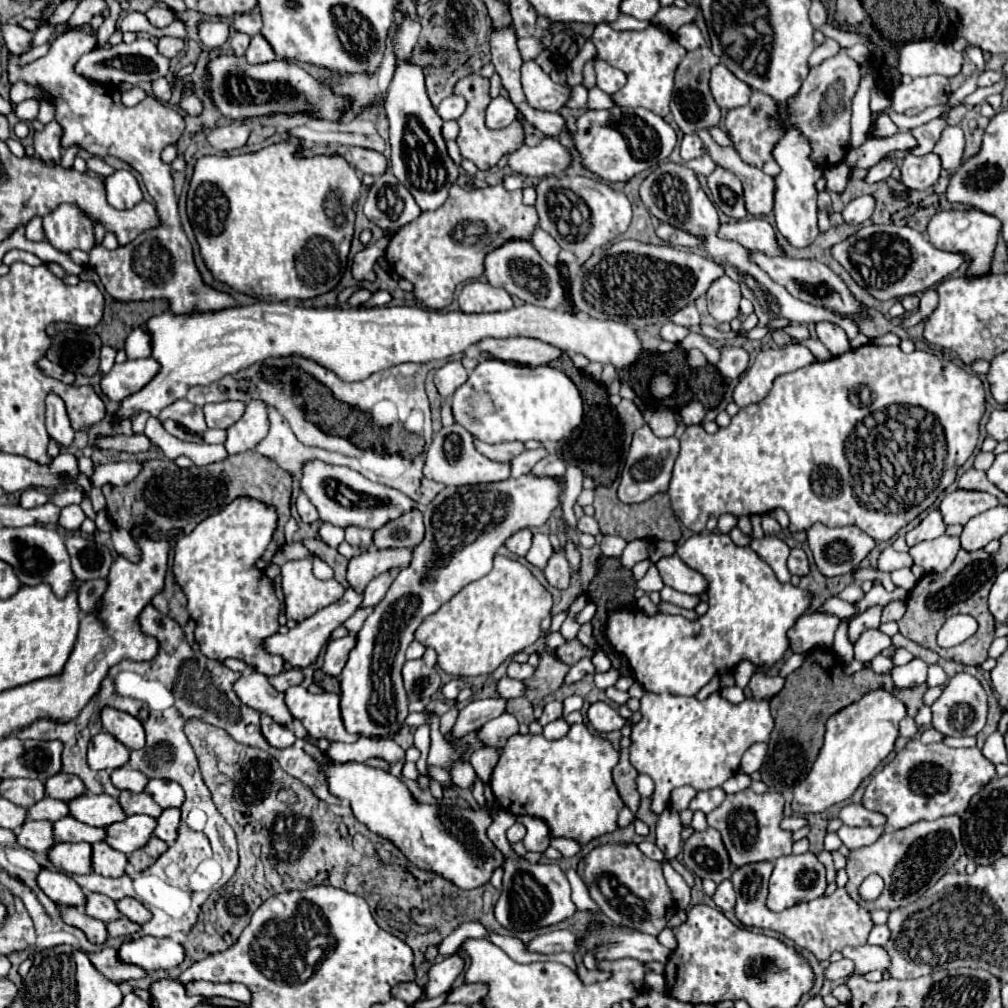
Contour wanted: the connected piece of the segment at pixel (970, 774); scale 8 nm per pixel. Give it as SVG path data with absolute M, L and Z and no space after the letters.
M910 739L908 745L872 777L864 791L862 805L870 811L886 815L888 829L902 829L922 819L962 813L968 807L968 801L994 777L994 765L980 753L978 747L952 749L944 743L924 745L918 739Z

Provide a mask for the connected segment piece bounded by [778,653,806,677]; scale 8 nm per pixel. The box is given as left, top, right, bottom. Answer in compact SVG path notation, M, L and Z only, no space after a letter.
M796 653L796 655L790 655L786 661L784 661L784 665L780 667L780 671L778 671L778 675L782 675L782 677L786 677L786 675L790 675L792 671L796 671L800 665L802 665L802 661L804 661L804 657L806 657L806 653Z

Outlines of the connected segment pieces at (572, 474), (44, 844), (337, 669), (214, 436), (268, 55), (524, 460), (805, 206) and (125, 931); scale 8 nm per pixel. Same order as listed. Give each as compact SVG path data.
M568 463L568 473L566 473L566 497L564 497L564 519L568 521L568 525L576 531L576 517L574 517L574 511L572 511L572 505L576 503L580 491L582 491L582 471L578 469L576 463Z
M26 821L16 831L18 843L30 851L44 853L54 847L54 825L50 821Z
M354 635L330 641L328 647L326 647L322 671L328 673L328 675L332 675L332 677L338 677L342 673L346 661L348 661L348 653L350 653L352 647L354 647Z
M206 429L204 433L200 433L204 443L224 443L226 441L226 431L222 429Z
M254 35L252 37L250 47L248 47L248 51L246 51L244 57L246 57L248 63L268 63L268 61L276 59L270 43L262 35Z
M538 447L536 451L524 451L522 455L518 455L514 461L512 461L512 477L520 477L520 475L526 475L540 459L544 459L548 455L548 447Z
M788 129L786 135L778 141L774 147L774 161L780 165L782 173L774 179L776 181L776 195L774 195L774 217L776 217L776 229L780 235L796 249L812 245L812 241L818 237L818 223L816 223L816 187L814 183L822 175L822 169L812 163L810 159L810 145L796 129Z
M120 917L120 919L114 919L114 921L110 921L108 925L106 925L106 929L108 929L108 935L110 937L120 937L120 935L132 935L132 933L136 933L138 929L140 929L140 925L138 923L132 923L130 919L126 919L126 917Z

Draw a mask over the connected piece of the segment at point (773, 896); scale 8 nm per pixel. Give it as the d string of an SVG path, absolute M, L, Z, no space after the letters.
M814 853L786 855L776 859L770 877L766 907L770 911L784 911L794 903L812 901L826 889L826 869Z

